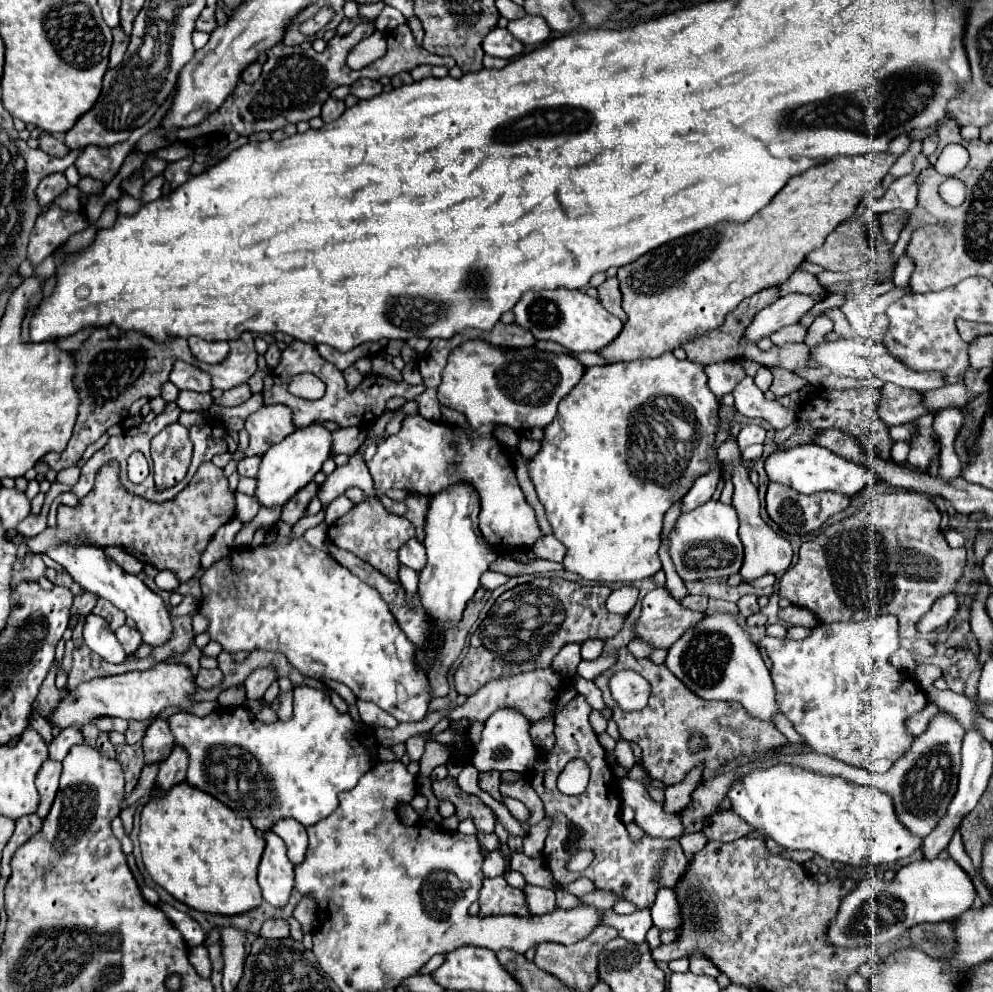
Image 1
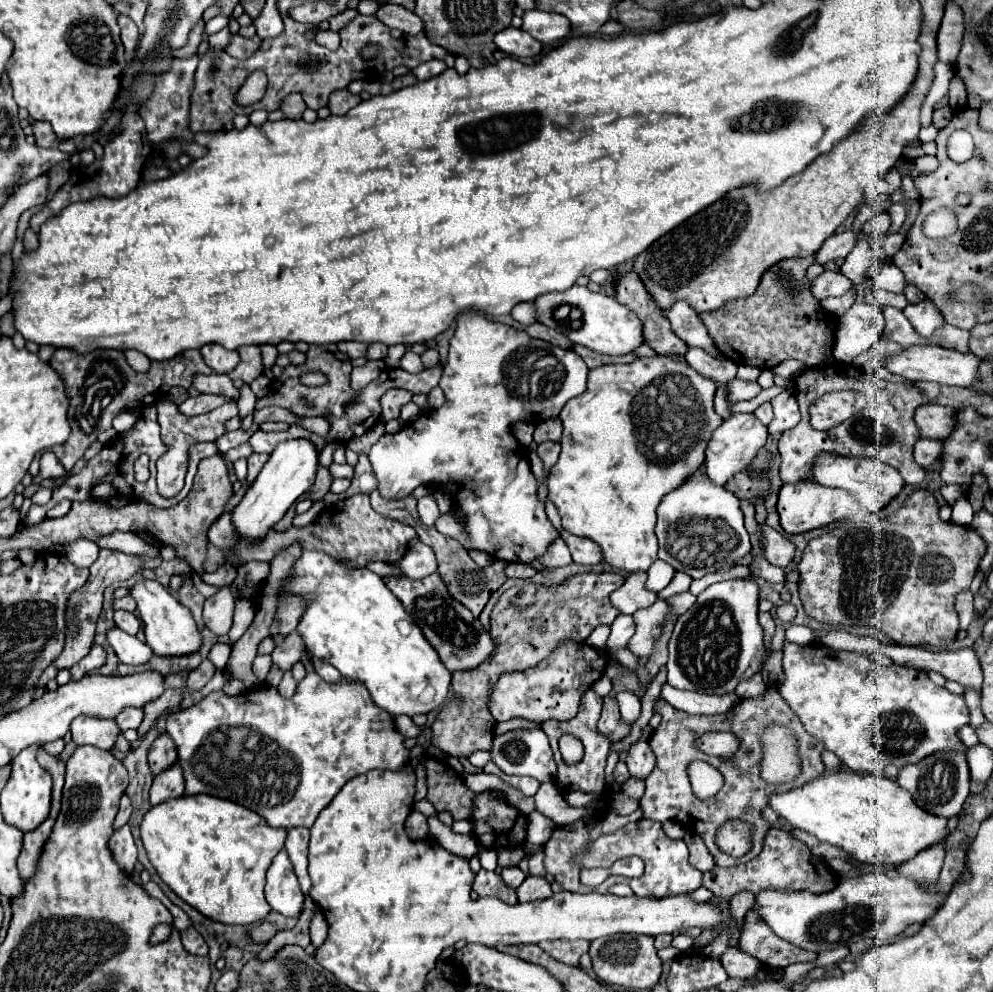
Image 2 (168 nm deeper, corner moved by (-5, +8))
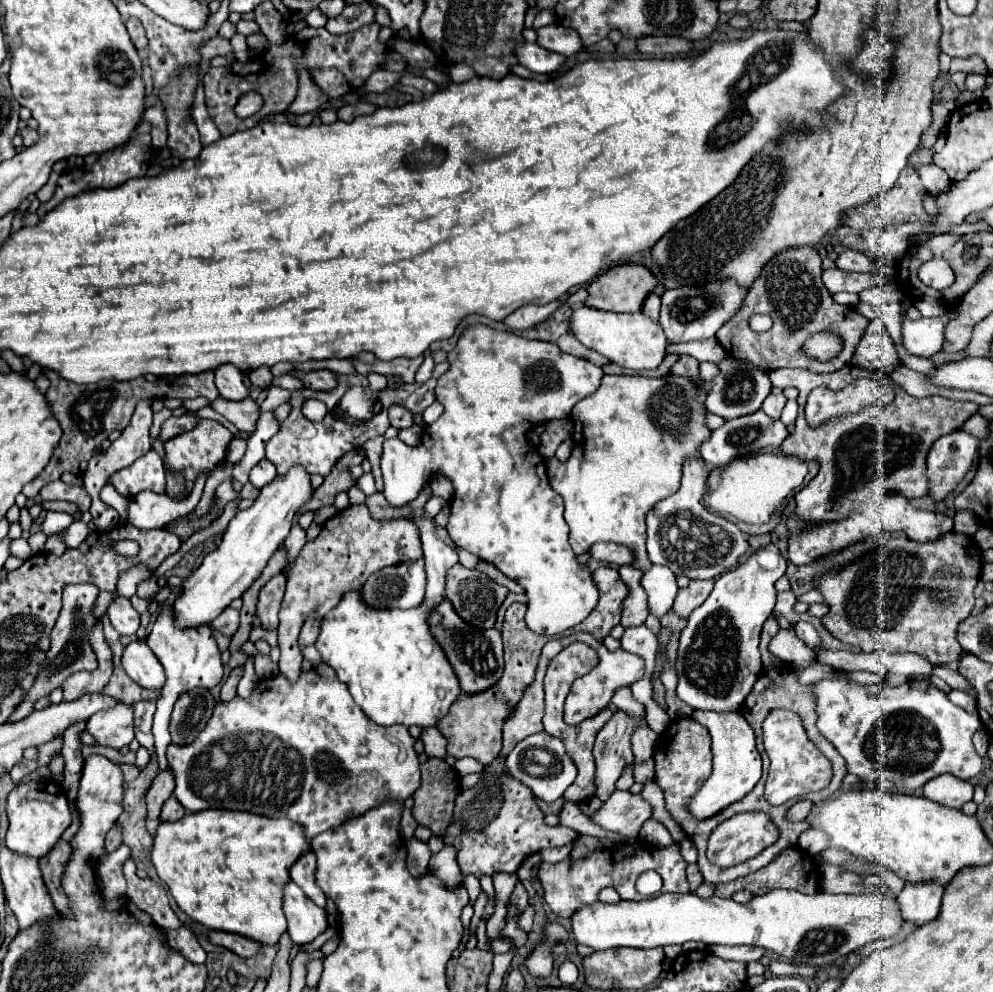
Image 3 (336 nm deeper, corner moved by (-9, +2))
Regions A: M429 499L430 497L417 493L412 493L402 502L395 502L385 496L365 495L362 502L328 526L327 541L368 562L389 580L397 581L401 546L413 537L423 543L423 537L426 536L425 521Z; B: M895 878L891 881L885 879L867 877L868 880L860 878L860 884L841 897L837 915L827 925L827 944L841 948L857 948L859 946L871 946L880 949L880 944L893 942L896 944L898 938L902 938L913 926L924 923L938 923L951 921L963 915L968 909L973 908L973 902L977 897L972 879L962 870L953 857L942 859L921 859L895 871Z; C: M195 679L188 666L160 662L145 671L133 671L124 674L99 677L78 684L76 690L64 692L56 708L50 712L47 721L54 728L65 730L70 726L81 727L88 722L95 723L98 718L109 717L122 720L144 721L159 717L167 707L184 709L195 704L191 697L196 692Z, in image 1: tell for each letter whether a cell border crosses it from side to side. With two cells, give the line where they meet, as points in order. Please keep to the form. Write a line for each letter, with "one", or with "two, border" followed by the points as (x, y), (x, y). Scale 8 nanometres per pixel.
A: two, border (380, 496), (378, 498), (381, 505), (391, 513), (404, 517), (413, 526), (415, 536)
B: one
C: one

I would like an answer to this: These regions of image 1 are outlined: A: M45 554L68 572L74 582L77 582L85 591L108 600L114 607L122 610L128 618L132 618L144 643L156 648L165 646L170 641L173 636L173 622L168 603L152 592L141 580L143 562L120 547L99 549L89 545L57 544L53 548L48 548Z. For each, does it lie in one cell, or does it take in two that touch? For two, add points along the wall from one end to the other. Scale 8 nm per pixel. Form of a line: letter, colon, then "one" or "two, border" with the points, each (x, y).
A: two, border (104, 549), (104, 552), (124, 571), (139, 576)

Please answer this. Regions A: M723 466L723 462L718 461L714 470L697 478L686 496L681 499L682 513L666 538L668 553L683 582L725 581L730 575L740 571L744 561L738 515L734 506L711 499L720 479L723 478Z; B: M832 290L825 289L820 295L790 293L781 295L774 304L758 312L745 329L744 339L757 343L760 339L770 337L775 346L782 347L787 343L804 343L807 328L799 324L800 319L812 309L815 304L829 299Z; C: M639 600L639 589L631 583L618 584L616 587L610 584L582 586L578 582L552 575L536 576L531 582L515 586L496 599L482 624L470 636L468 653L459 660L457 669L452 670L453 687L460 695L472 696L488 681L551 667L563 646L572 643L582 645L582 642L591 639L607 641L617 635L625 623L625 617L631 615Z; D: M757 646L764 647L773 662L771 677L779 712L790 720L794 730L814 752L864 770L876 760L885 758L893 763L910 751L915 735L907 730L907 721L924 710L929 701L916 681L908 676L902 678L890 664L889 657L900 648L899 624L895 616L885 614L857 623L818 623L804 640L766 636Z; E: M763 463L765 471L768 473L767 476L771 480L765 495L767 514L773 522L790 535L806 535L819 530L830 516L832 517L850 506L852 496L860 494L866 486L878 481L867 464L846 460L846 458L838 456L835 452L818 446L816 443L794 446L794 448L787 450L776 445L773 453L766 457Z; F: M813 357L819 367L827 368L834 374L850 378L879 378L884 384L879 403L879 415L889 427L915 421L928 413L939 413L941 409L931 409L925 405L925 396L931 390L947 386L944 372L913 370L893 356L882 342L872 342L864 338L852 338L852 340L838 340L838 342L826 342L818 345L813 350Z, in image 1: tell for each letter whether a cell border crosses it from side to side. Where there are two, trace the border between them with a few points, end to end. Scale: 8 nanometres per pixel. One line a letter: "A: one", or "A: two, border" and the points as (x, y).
A: two, border (710, 499), (696, 507), (682, 513)
B: two, border (798, 323), (780, 327), (769, 336)
C: two, border (614, 587), (607, 597), (606, 608), (610, 612), (620, 613), (624, 617)
D: one
E: two, border (771, 481), (778, 481), (804, 494), (831, 490), (841, 492), (849, 498)
F: two, border (892, 384), (908, 387), (922, 393)

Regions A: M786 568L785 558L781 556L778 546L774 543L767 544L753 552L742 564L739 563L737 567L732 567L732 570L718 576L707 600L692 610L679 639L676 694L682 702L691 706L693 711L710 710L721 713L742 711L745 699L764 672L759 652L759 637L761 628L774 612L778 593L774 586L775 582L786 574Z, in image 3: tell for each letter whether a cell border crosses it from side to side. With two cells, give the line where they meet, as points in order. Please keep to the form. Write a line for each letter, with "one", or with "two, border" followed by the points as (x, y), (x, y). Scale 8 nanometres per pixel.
A: one

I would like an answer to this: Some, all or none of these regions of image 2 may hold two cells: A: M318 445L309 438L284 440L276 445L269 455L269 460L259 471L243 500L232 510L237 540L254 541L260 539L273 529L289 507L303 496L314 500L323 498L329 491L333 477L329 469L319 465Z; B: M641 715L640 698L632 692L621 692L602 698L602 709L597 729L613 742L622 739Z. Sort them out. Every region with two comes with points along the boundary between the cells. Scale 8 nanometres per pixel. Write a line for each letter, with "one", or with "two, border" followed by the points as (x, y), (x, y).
A: two, border (319, 465), (313, 482), (305, 495)
B: two, border (613, 695), (612, 697), (618, 706), (620, 720), (627, 728)

